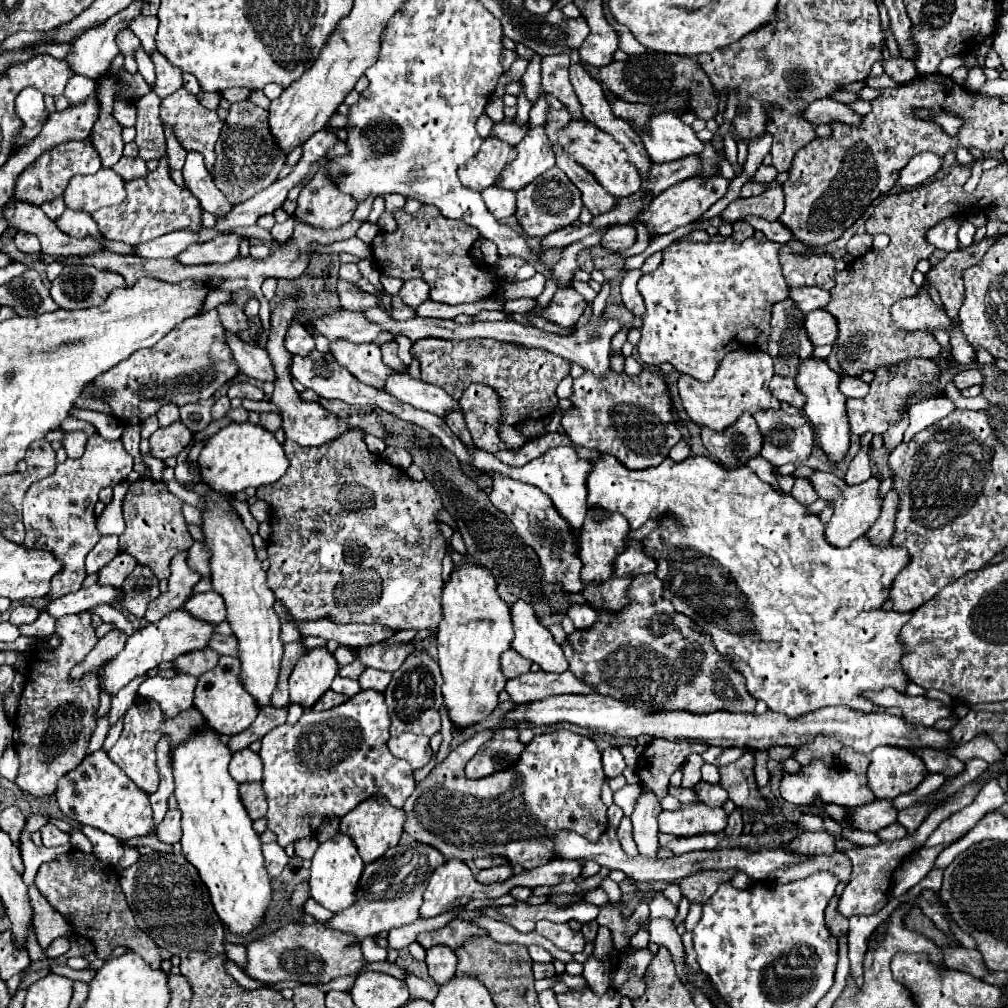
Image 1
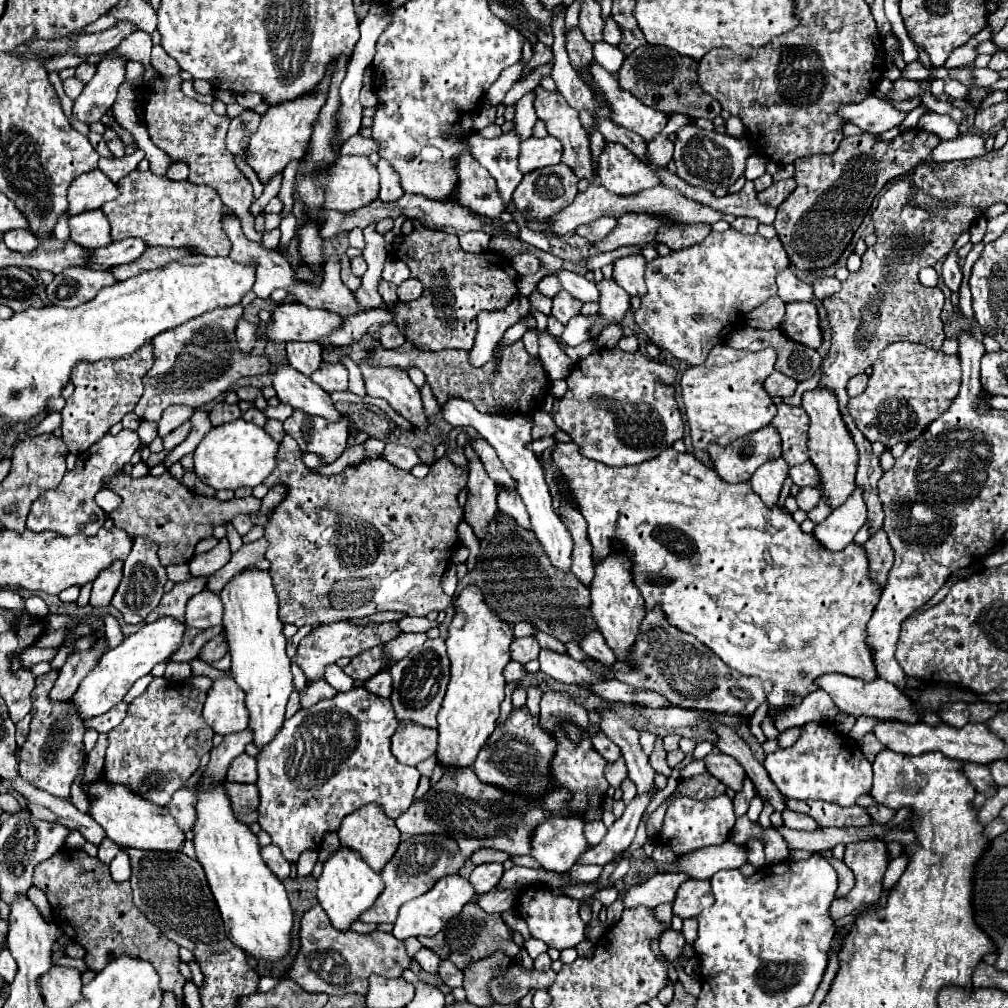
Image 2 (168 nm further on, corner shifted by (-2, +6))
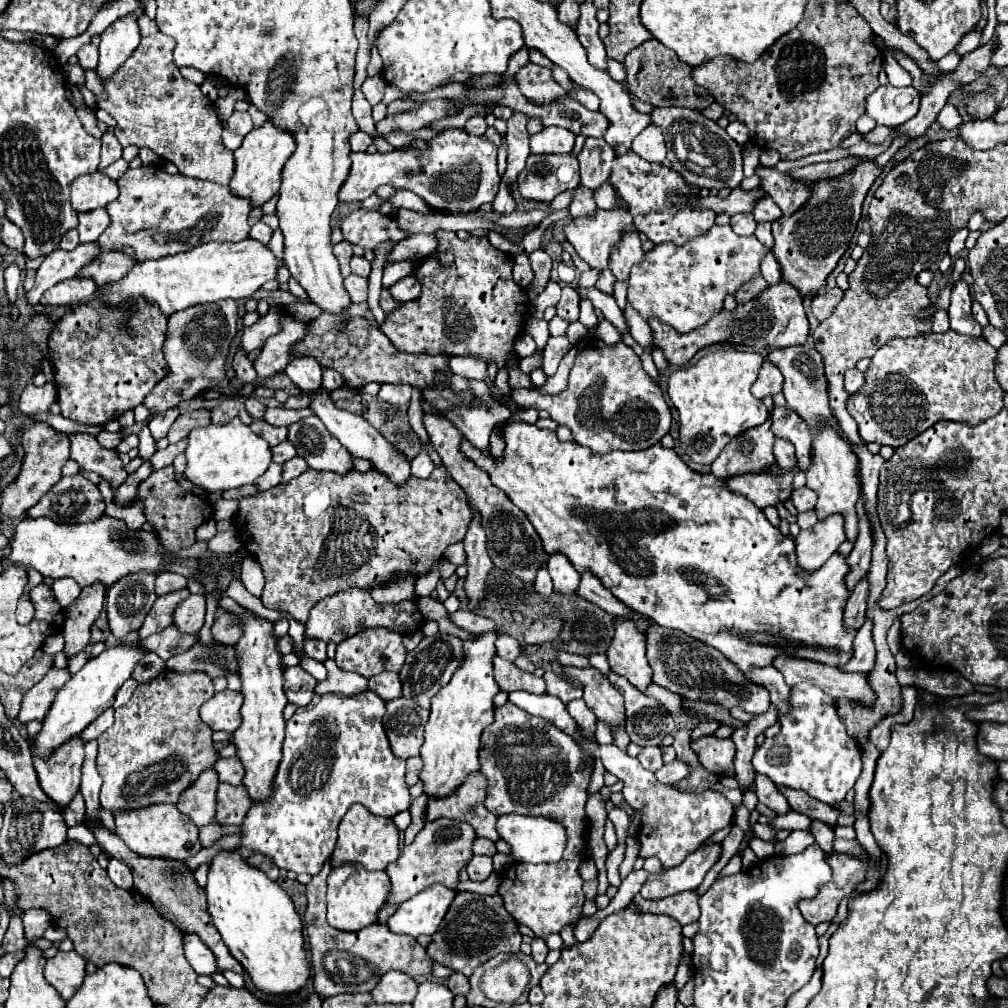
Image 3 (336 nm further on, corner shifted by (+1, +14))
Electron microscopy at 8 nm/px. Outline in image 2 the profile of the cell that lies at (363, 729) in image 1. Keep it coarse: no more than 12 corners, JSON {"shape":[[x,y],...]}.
{"shape":[[391,700],[299,710],[257,758],[259,826],[289,864],[365,804],[391,820],[417,768]]}

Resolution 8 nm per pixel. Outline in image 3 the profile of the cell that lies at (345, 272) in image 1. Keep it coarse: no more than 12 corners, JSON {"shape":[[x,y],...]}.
{"shape":[[352,256],[352,274],[368,276],[370,260]]}

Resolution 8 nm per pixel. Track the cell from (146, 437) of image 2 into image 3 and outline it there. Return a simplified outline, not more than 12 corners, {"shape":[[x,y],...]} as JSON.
{"shape":[[146,426],[138,432],[140,456],[150,460],[156,452],[154,438]]}

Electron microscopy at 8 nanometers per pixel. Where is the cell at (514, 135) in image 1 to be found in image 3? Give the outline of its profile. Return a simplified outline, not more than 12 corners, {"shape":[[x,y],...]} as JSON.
{"shape":[[474,116],[464,126],[470,134],[482,136],[488,128],[484,116]]}

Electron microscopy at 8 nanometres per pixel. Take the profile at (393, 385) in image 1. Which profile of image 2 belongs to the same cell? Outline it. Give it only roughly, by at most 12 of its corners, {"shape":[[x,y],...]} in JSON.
{"shape":[[461,398],[443,406],[495,448],[551,564],[571,570],[571,532],[557,518],[543,468],[527,448],[525,416],[481,414]]}

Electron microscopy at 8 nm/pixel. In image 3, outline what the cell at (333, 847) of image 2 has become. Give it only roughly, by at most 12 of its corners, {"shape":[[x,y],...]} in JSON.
{"shape":[[330,860],[306,884],[304,924],[320,996],[372,992],[388,970],[430,974],[414,936],[326,922]]}

